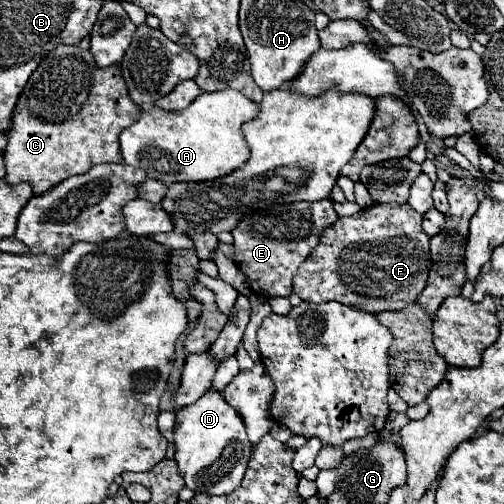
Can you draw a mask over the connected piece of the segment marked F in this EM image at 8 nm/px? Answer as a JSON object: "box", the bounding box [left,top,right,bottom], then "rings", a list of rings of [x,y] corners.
{"box":[293,204,431,312],"rings":[[[373,204],[349,218],[337,218],[319,238],[315,252],[299,266],[293,278],[293,292],[305,302],[341,302],[367,312],[405,310],[405,306],[417,302],[417,296],[427,284],[427,272],[431,268],[429,236],[421,228],[423,214],[409,208],[409,204]]]}

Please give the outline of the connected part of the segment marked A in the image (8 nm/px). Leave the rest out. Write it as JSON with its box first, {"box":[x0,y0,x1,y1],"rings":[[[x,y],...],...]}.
{"box":[121,90,259,182],"rings":[[[237,90],[201,94],[181,112],[163,112],[151,108],[121,132],[121,156],[127,164],[145,170],[153,180],[173,182],[209,182],[233,174],[249,160],[249,146],[241,126],[257,118],[259,104]]]}

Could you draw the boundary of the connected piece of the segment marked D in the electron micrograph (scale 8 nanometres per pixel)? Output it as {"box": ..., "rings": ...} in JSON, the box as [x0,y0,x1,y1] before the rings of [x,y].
{"box":[175,392,251,494],"rings":[[[205,392],[195,404],[177,412],[175,422],[175,462],[185,488],[195,494],[231,494],[243,480],[251,446],[241,416],[231,408],[221,392]]]}

